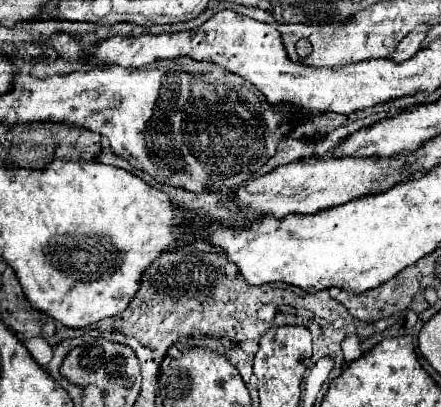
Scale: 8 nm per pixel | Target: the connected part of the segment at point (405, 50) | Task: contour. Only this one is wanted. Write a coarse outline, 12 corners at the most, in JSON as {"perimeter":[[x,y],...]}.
{"perimeter":[[424,25],[398,43],[392,61],[414,57],[424,41]]}

